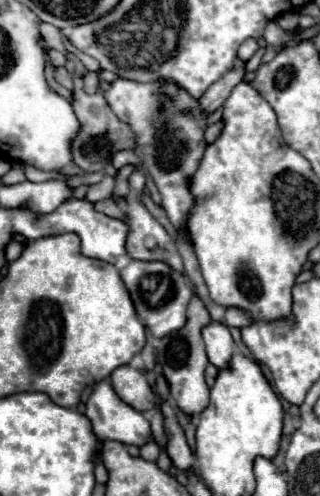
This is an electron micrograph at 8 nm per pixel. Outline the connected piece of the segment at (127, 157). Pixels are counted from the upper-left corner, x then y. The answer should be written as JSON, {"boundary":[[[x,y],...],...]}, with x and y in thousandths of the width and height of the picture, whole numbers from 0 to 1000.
{"boundary":[[[375,302],[375,306],[363,306],[363,310],[350,315],[350,331],[356,331],[363,343],[375,343],[375,339],[394,335],[394,331],[438,331],[438,327],[444,327],[438,310],[425,310],[425,306],[413,306],[413,302]]]}

